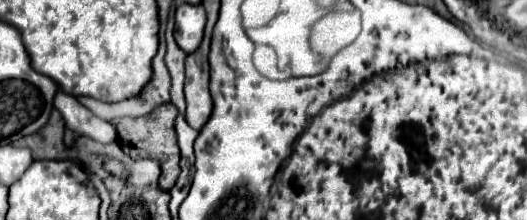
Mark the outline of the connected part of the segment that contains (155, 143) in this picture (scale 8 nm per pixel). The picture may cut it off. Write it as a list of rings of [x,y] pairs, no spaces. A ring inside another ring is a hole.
[[[173,103],[161,105],[157,107],[151,115],[145,117],[123,117],[123,119],[113,119],[111,123],[117,127],[119,131],[119,145],[121,149],[133,157],[133,159],[155,159],[161,163],[161,177],[159,177],[159,187],[163,191],[169,191],[179,177],[179,147],[177,147],[177,135],[175,135],[175,115],[177,115],[177,107]]]

